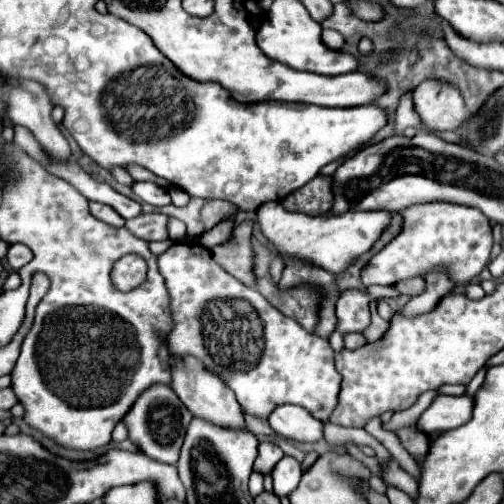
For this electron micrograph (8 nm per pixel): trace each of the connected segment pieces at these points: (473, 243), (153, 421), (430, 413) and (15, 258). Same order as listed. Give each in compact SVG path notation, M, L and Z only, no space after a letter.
M433 201L411 205L399 213L403 217L401 233L391 239L379 253L375 253L361 269L361 283L365 287L395 285L411 277L423 277L433 267L443 267L449 271L449 279L457 285L471 281L489 263L493 235L489 219L481 215L479 209L447 201Z
M157 385L145 391L137 403L131 407L131 411L125 415L125 423L129 427L129 439L139 447L141 453L149 455L157 461L169 461L177 463L179 449L185 439L185 431L189 425L189 419L193 415L189 409L177 399L173 389L169 385Z
M439 395L431 407L421 415L417 429L421 429L423 433L431 433L431 431L449 431L455 427L461 427L463 423L467 423L473 415L473 397L471 395L461 395L461 397L447 397L447 395Z
M11 245L9 253L7 253L7 263L11 265L11 269L19 271L23 265L27 265L33 259L33 253L27 245Z

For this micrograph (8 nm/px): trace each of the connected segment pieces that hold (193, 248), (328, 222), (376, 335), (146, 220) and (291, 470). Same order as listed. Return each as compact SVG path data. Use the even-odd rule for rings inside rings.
M179 241L179 243L173 243L163 255L159 255L159 273L165 277L165 283L167 283L167 289L169 289L169 297L171 297L171 315L173 315L175 327L173 327L173 331L167 335L167 343L169 343L169 353L171 353L173 357L193 355L193 357L201 359L209 371L213 371L215 375L219 375L219 377L235 391L239 405L243 407L243 411L247 411L247 413L251 413L251 415L257 415L257 417L267 419L267 417L269 417L269 411L273 411L273 407L279 407L279 405L285 405L285 403L295 403L295 405L305 407L305 409L307 409L315 419L319 419L319 421L327 421L327 419L329 419L329 415L333 413L333 409L337 407L337 401L339 401L337 397L339 397L339 389L341 389L341 375L339 375L337 369L335 369L335 363L333 363L335 353L333 353L333 349L331 349L331 345L329 345L327 339L323 339L323 337L319 337L319 335L315 335L315 333L305 331L297 321L293 321L293 319L285 317L281 311L277 311L259 291L255 291L255 289L243 285L243 283L237 281L233 275L229 275L223 267L219 267L219 265L213 261L209 249L205 249L203 245L181 243L181 241Z
M269 201L263 203L257 209L259 225L263 235L269 239L271 245L285 257L293 255L305 261L311 261L315 265L321 265L329 273L341 273L349 267L349 263L369 251L369 247L379 239L383 229L389 223L389 211L349 211L347 215L301 215L301 213L291 213L283 209L279 201Z
M371 303L371 325L367 327L367 331L363 331L363 335L369 339L369 341L377 341L385 335L387 331L387 325L385 321L377 315L377 309L375 309L375 303Z
M141 213L139 217L127 221L125 227L133 235L137 235L137 237L141 237L145 241L163 241L169 238L168 232L165 231L165 221L168 221L165 215L157 215L157 213L145 215L145 213ZM157 227L163 227L163 229L157 229Z
M285 455L273 469L273 481L275 481L275 493L279 497L287 497L301 481L303 469L301 463L295 457Z

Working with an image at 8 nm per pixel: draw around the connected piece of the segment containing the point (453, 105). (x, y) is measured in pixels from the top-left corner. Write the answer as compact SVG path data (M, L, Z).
M421 83L417 91L413 91L413 107L427 131L459 131L469 121L469 113L465 111L459 91L445 87L445 83Z

